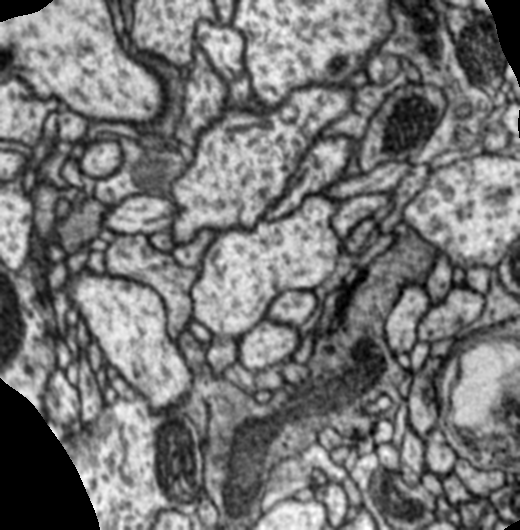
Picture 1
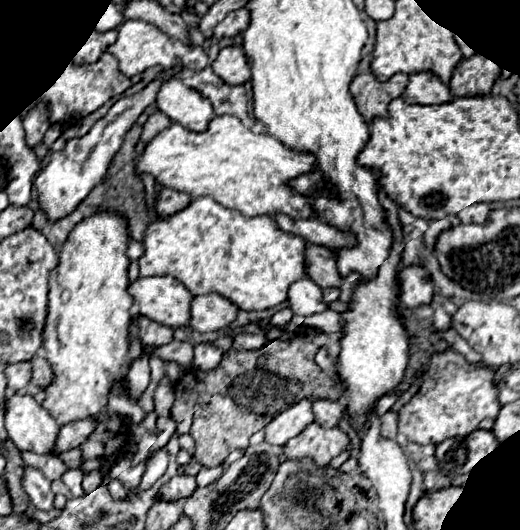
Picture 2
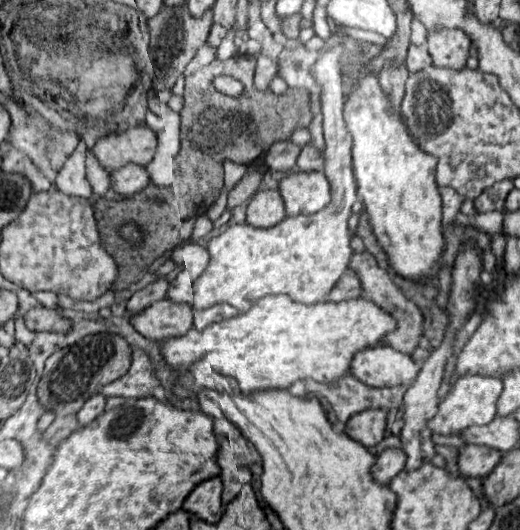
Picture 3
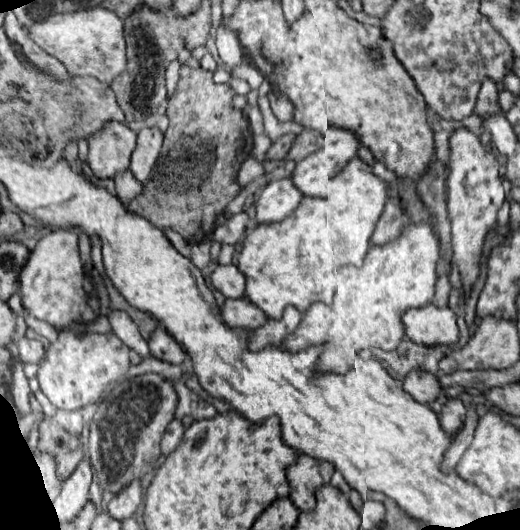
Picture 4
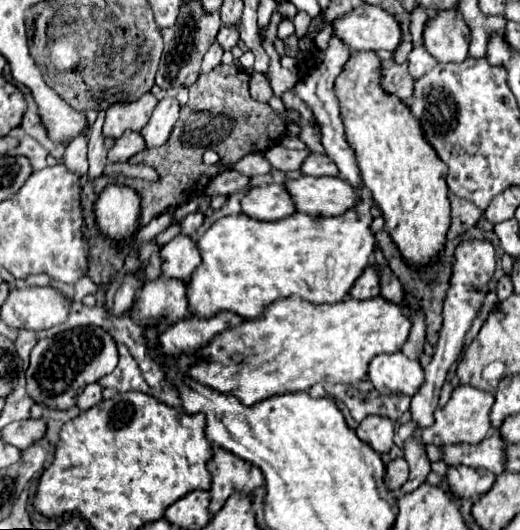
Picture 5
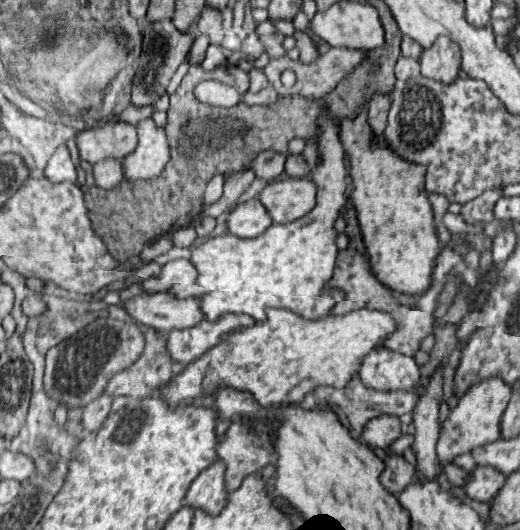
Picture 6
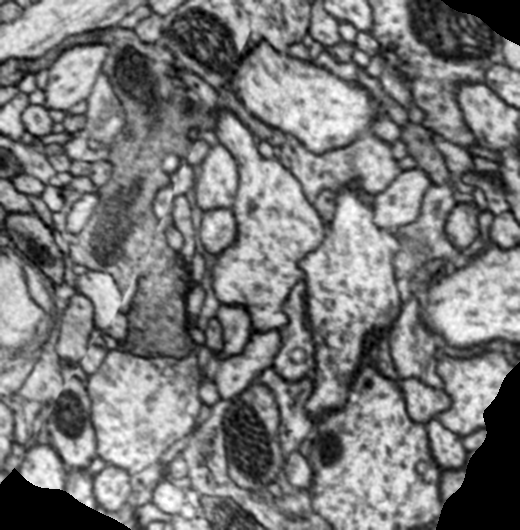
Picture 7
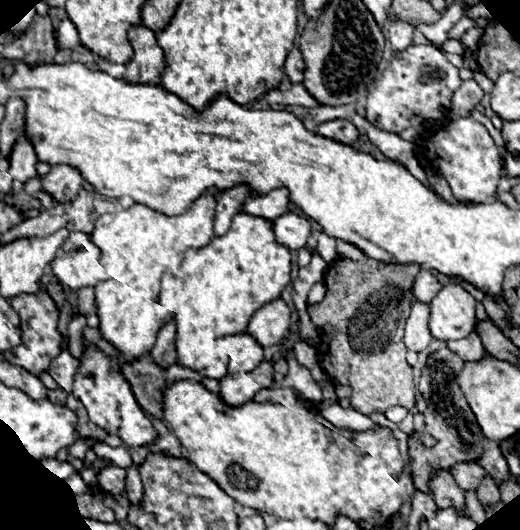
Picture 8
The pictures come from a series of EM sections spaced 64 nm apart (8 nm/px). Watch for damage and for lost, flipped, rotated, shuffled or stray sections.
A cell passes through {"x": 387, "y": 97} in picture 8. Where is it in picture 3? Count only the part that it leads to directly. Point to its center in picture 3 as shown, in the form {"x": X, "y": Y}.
{"x": 41, "y": 319}

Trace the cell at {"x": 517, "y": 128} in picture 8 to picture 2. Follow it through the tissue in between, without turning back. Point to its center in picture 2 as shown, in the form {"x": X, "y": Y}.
{"x": 457, "y": 455}

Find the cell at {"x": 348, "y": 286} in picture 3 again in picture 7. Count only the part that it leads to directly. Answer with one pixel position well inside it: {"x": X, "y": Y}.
{"x": 326, "y": 205}

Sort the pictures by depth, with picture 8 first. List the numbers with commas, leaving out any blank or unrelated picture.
8, 4, 2, 5, 3, 6, 7, 1

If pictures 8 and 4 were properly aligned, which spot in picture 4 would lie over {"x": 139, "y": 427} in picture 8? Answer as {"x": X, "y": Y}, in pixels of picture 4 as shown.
{"x": 457, "y": 141}

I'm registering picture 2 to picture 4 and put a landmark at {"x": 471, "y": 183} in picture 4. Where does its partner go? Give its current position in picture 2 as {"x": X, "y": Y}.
{"x": 69, "y": 183}

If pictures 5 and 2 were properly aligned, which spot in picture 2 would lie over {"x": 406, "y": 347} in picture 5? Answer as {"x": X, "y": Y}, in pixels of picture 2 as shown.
{"x": 167, "y": 128}

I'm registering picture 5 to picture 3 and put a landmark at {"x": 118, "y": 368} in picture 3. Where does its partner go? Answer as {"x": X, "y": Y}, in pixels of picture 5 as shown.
{"x": 107, "y": 361}

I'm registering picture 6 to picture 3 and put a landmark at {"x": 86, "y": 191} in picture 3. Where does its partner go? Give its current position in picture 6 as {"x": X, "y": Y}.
{"x": 71, "y": 176}

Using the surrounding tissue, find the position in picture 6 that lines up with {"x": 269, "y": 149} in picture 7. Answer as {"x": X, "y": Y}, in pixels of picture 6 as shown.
{"x": 338, "y": 230}

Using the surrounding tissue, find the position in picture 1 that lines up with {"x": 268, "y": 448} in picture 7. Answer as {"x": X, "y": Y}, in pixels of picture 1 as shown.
{"x": 395, "y": 105}

